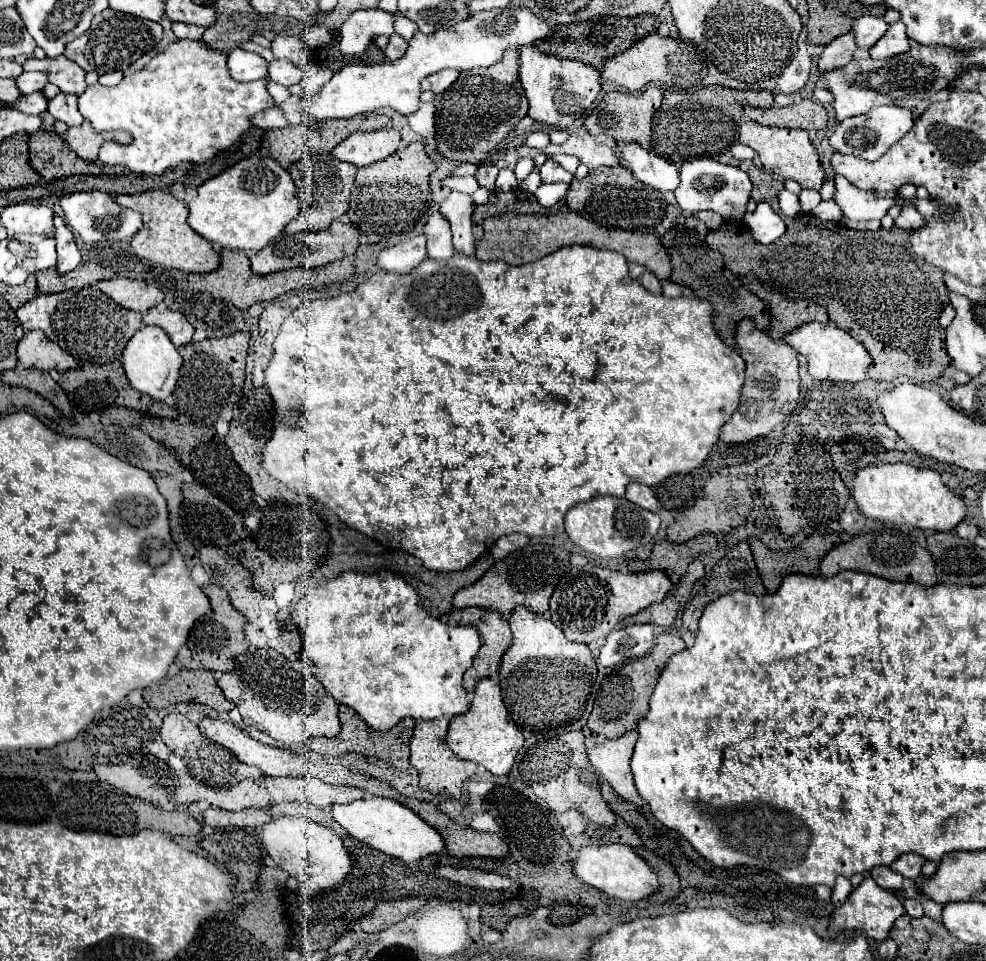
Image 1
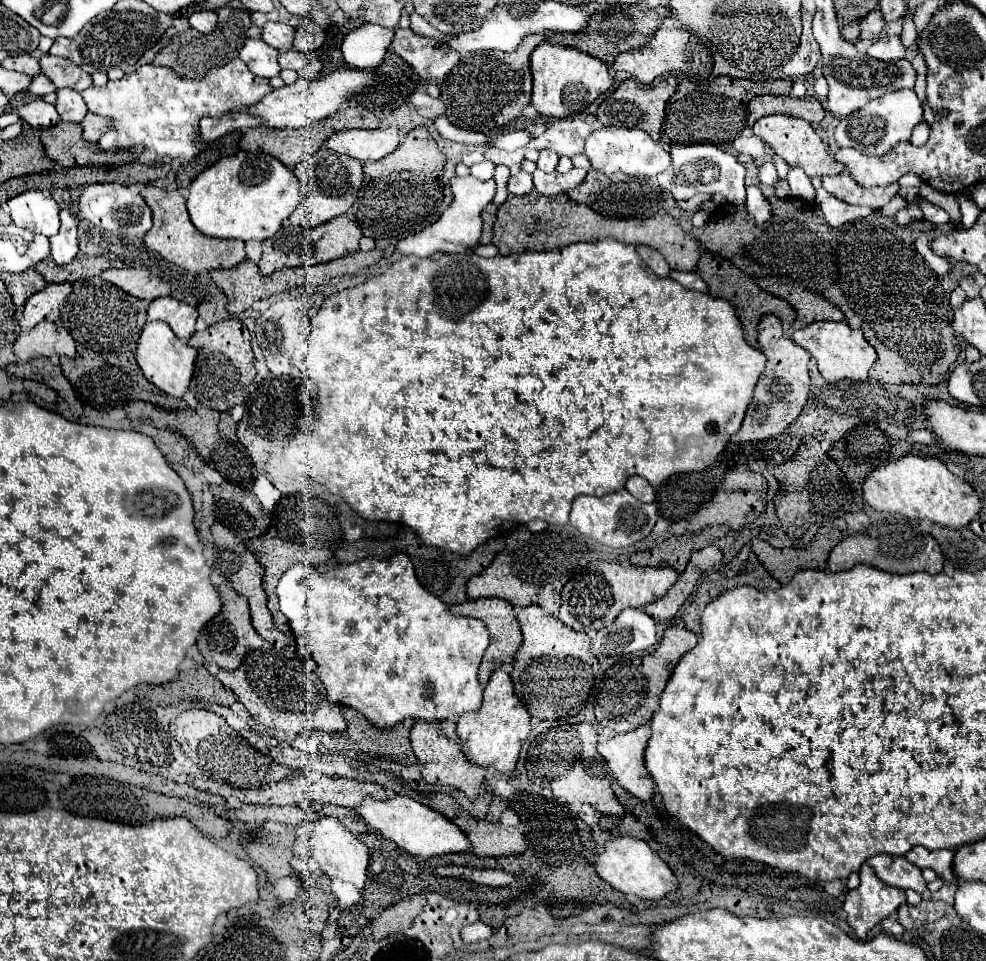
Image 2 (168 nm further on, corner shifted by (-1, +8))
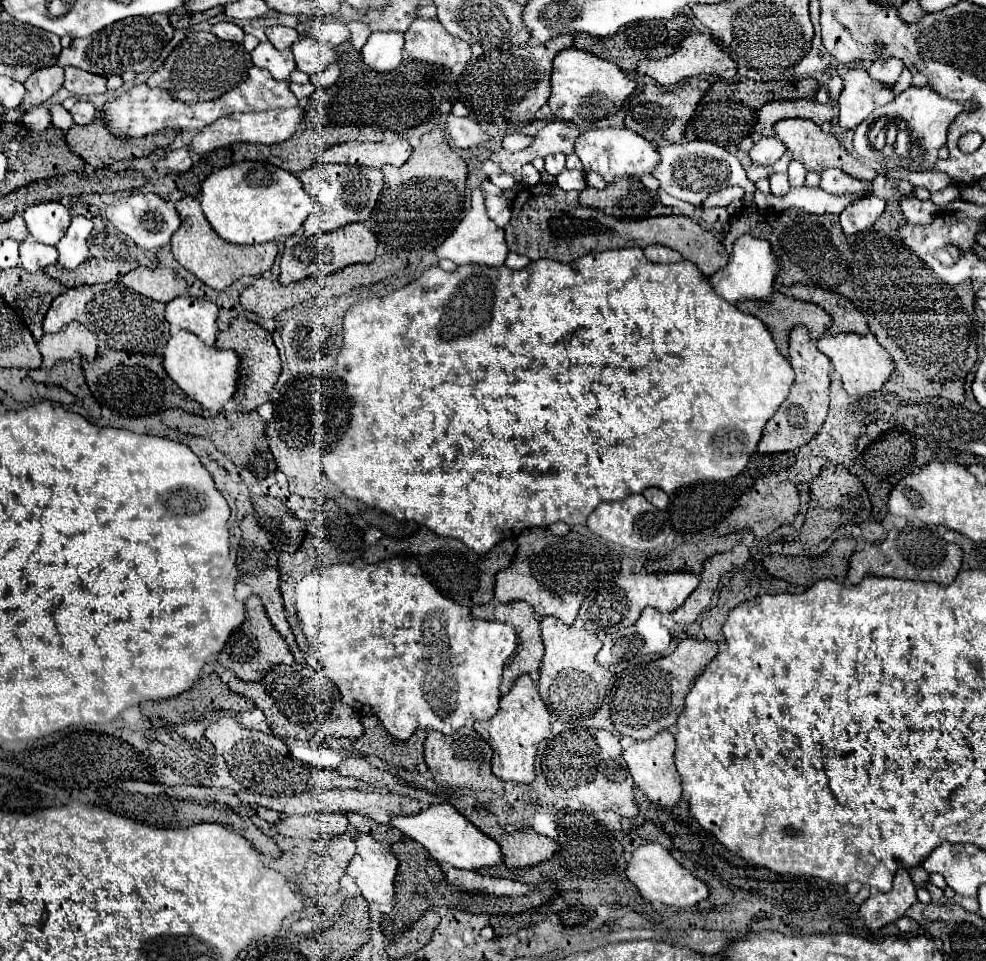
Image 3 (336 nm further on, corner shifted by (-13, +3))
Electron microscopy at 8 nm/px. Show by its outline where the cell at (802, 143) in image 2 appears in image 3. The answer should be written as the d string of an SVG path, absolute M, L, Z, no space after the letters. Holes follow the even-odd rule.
M781 120L775 124L775 138L781 140L785 144L785 148L793 154L793 160L801 162L809 172L821 172L821 170L827 170L827 168L839 168L847 174L851 174L853 178L857 180L865 180L865 182L871 182L875 176L877 176L877 170L861 164L859 160L855 160L839 142L833 134L827 134L823 132L821 126L817 126L815 122L811 120Z

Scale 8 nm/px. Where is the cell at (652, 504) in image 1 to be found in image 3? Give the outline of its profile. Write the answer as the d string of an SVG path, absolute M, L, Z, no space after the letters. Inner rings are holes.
M645 488L641 494L659 510L663 510L667 506L667 502L669 502L669 496L661 488Z

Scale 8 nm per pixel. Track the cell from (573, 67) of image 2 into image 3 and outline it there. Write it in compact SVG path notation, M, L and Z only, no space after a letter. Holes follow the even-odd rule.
M567 48L561 50L553 60L551 96L547 104L557 118L589 130L593 122L615 114L635 86L637 82L625 76L613 62L577 48Z

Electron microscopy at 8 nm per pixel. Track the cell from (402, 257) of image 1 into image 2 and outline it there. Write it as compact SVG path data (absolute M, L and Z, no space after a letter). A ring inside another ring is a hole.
M467 175L467 177L453 177L451 189L453 189L453 203L443 211L441 219L435 221L433 225L429 225L427 229L423 229L421 233L409 235L397 243L397 251L401 255L431 257L437 251L451 255L451 253L465 253L465 251L475 249L479 245L481 227L483 227L481 211L485 205L491 203L491 199L497 191L497 183L495 183L495 179L481 181L481 179L475 179L473 175Z

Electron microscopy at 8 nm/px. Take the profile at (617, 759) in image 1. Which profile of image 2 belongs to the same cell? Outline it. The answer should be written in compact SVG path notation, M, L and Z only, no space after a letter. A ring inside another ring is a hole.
M643 725L635 731L615 735L599 743L599 753L607 759L611 771L615 773L621 787L631 795L649 801L655 793L655 781L645 771L645 747L651 737L651 727Z

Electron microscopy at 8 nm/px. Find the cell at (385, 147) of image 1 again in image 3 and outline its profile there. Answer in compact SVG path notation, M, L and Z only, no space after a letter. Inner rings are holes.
M403 138L395 140L393 144L385 144L385 142L345 142L345 144L337 144L337 146L327 149L329 150L325 150L323 154L319 154L319 156L317 156L317 162L315 160L315 164L313 166L317 164L361 164L361 166L371 166L371 168L381 168L381 166L385 166L385 164L391 164L391 166L401 166L401 164L405 164L405 162L407 162L407 158L409 158L409 156L411 156L411 152L413 152L411 144L409 144L407 140L403 140Z

